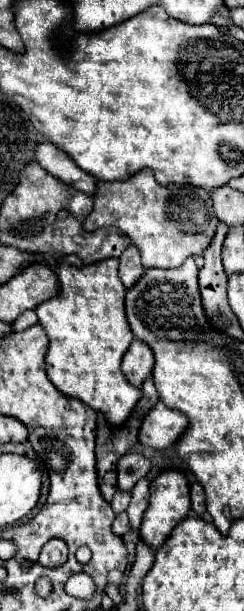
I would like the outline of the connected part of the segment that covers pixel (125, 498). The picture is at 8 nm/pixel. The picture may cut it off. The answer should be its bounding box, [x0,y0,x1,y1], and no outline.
[110,491,130,513]

